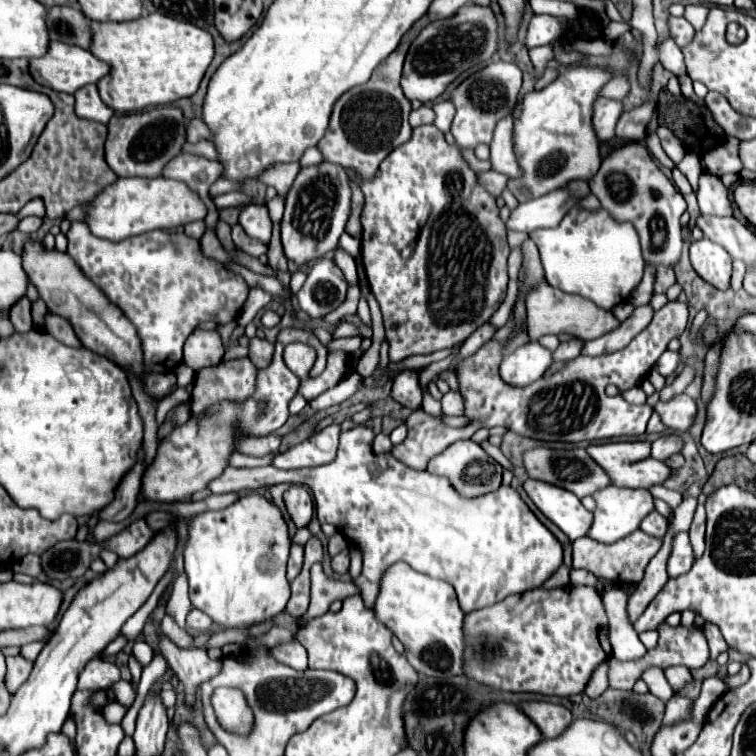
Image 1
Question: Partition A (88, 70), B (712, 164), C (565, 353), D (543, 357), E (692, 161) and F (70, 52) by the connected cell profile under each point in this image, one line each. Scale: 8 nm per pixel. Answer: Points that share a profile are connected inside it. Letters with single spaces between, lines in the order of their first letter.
A F
B
C
D
E

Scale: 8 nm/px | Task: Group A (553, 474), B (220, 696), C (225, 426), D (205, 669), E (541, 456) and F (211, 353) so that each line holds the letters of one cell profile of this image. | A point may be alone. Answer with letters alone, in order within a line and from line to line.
A E
B
C
D
F

